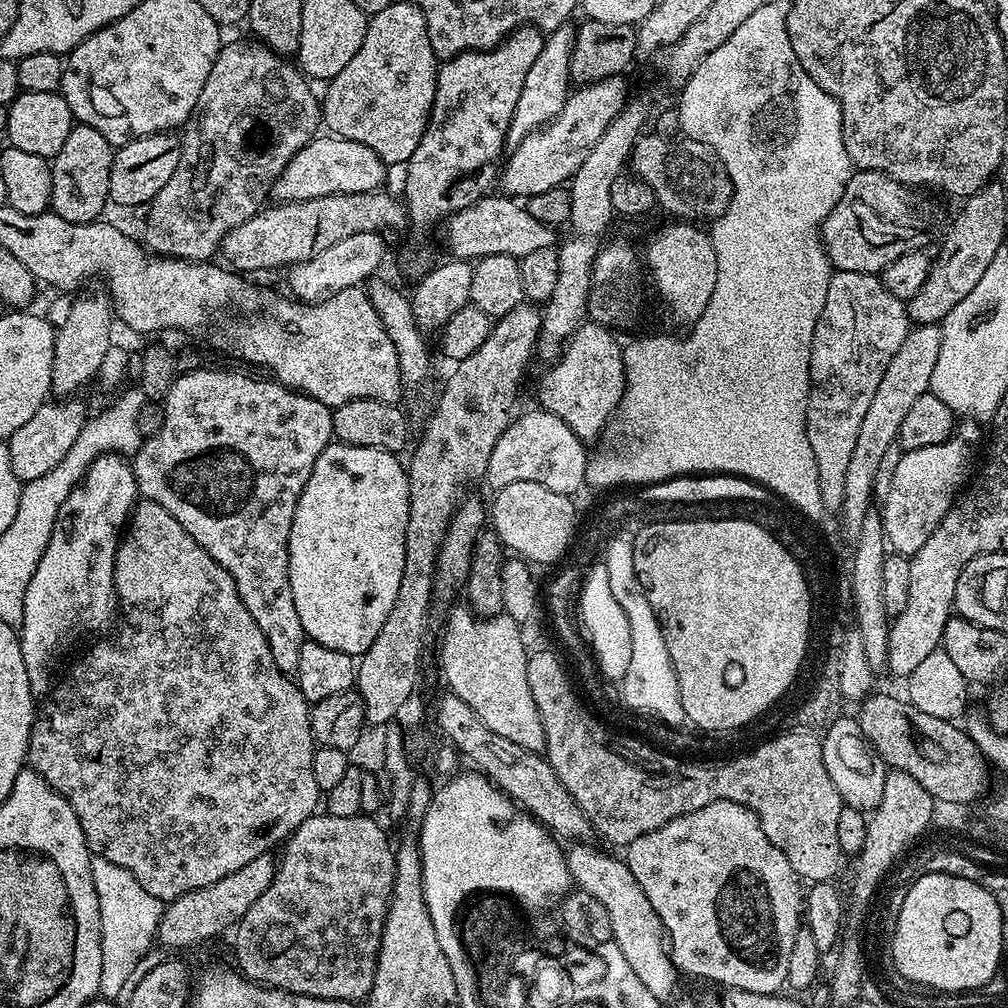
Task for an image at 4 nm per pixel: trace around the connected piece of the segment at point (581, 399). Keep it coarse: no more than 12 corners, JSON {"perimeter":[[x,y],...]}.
{"perimeter":[[600,323],[568,337],[539,407],[585,442],[624,393],[624,353]]}

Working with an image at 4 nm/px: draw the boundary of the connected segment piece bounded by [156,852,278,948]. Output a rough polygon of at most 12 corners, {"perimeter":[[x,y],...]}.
{"perimeter":[[258,854],[165,907],[168,948],[204,944],[239,924],[274,882]]}

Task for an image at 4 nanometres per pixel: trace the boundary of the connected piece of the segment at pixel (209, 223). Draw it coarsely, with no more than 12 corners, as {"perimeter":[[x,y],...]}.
{"perimeter":[[225,43],[146,208],[155,255],[211,261],[269,203],[322,104]]}

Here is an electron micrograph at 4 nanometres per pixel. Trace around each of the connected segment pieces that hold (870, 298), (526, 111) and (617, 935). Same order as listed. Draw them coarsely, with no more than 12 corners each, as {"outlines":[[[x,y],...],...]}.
{"outlines":[[[833,271],[810,346],[806,438],[848,469],[910,329],[871,272]],[[571,23],[547,33],[506,137],[521,144],[570,95]],[[576,842],[573,885],[602,902],[612,939],[650,994],[678,969],[650,898],[621,857]]]}

